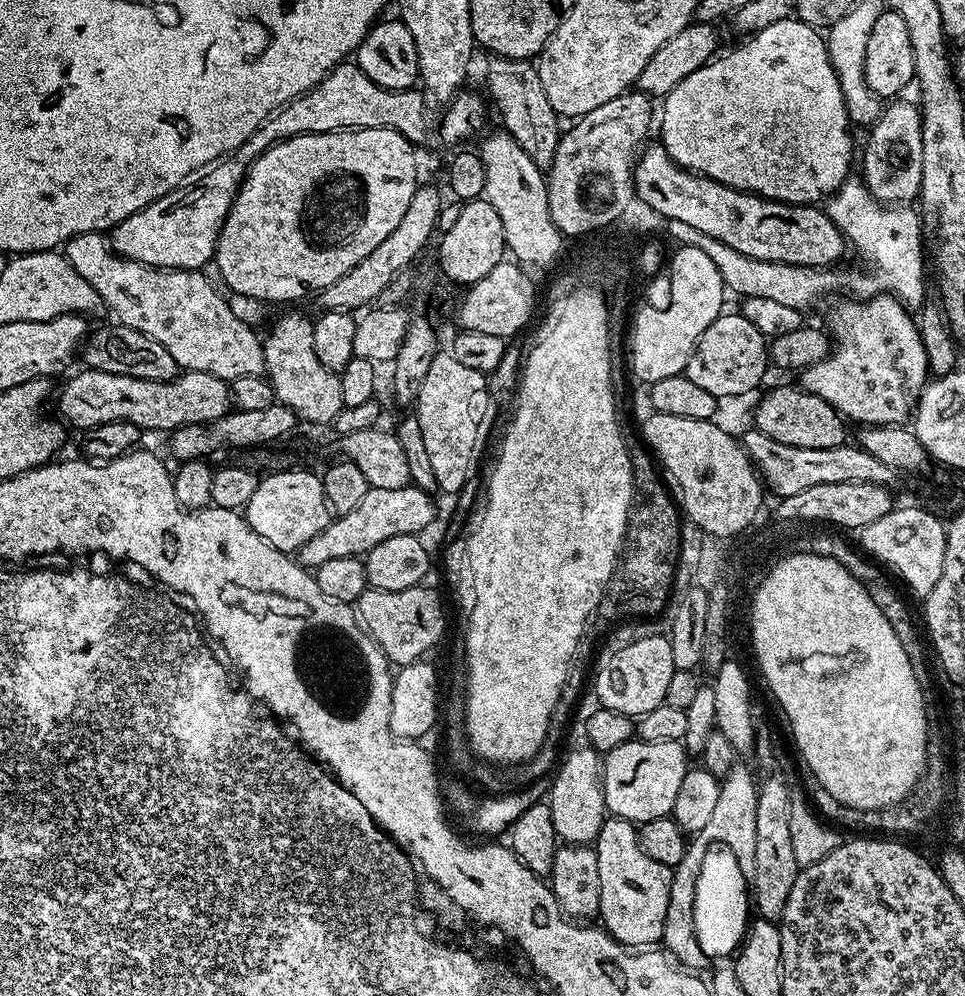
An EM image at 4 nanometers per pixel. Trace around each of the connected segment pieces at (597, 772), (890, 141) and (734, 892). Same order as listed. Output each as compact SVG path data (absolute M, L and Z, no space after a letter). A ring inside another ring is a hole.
M583 747L574 749L565 760L563 757L562 763L551 777L552 793L546 797L553 828L564 844L591 845L598 838L606 819L602 760L595 748Z
M896 98L871 125L864 144L862 179L868 193L885 206L908 206L919 197L922 186L922 122L915 103Z
M714 842L708 846L699 864L695 893L692 895L690 928L699 950L710 958L731 957L743 943L750 924L750 882L742 874L742 868L734 848L726 843Z

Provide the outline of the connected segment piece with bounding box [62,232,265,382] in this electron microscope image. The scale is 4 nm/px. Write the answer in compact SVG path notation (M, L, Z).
M87 232L73 236L63 245L62 255L68 259L70 266L98 290L104 299L104 307L113 312L119 323L127 328L138 330L154 342L166 346L170 350L170 358L174 358L177 369L190 372L214 374L226 381L233 381L237 376L264 376L264 340L256 337L256 332L231 308L229 301L218 294L200 270L169 268L161 270L151 264L139 264L137 260L129 260L121 256L112 246L112 241L105 233Z

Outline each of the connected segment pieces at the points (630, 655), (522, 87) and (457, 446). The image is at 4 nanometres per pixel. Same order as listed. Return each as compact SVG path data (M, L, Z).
M664 634L652 638L643 638L642 641L631 642L630 646L619 650L613 656L607 657L603 662L605 664L596 672L596 696L600 699L597 701L605 708L621 712L633 718L644 716L650 710L654 710L664 703L670 678L674 678L677 671L670 650L670 641L668 641L667 635Z
M495 57L490 62L488 90L502 116L505 131L511 133L536 166L546 170L553 164L554 154L557 153L557 144L562 135L562 122L546 97L541 76L529 60Z
M441 350L436 353L434 362L430 362L430 371L422 378L422 386L414 401L414 415L418 418L418 426L422 426L422 442L426 442L426 454L430 454L430 467L434 470L436 487L442 493L455 494L469 487L472 475L476 472L476 459L484 452L484 443L488 440L488 427L492 420L488 417L488 388L490 380L478 370L470 370L470 366L462 366L451 351Z

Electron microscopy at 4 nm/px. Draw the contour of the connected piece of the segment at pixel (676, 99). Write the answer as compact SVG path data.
M789 18L782 22L774 22L774 26L766 26L761 32L749 35L745 44L737 46L733 52L717 55L703 64L690 78L682 78L668 96L663 97L664 113L658 116L659 143L670 154L672 161L679 168L687 168L697 176L709 176L714 182L722 182L726 186L736 188L739 192L752 192L755 196L765 196L767 200L777 200L783 204L811 204L831 197L833 192L849 179L852 168L852 132L846 110L846 102L842 94L842 86L838 86L838 78L834 74L834 66L828 57L828 45L825 37L817 29L810 27L799 18Z

